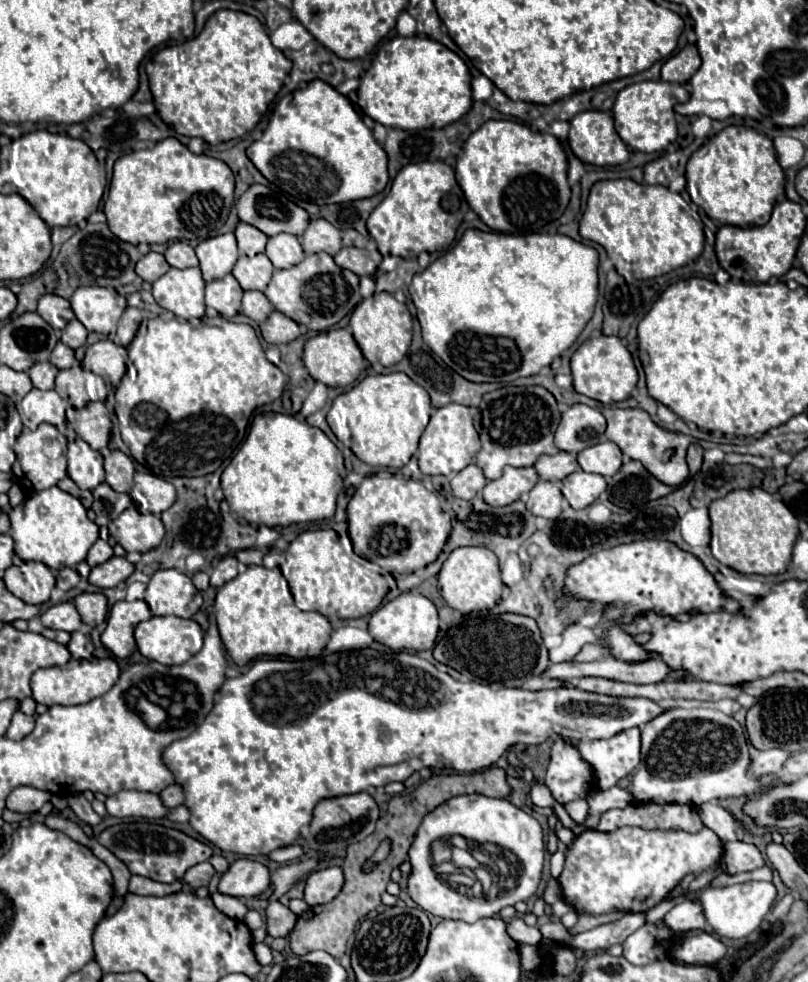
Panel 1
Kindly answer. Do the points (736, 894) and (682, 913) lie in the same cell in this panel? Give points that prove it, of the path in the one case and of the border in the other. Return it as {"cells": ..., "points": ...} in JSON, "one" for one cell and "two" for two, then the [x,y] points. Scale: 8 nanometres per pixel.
{"cells":"two","points":[[694,897],[697,898],[697,900],[700,900],[700,903],[702,904],[703,912],[706,916],[706,921],[708,924],[708,929]]}

